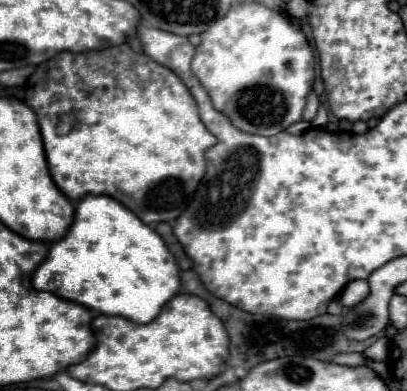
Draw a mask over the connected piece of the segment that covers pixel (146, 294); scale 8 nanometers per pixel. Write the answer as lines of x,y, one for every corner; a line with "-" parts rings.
86,195
76,205
74,221
68,233
52,243
46,259
32,273
32,285
38,291
54,293
102,315
116,315
134,323
150,323
178,293
180,277
172,253
166,249
162,237
154,229
144,225
120,201
106,195

